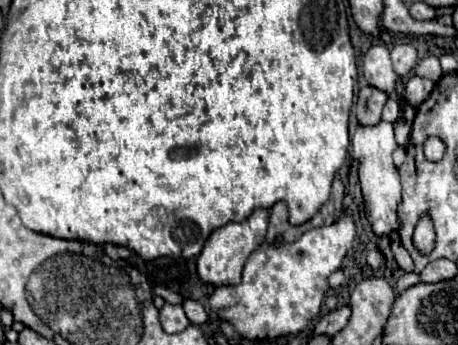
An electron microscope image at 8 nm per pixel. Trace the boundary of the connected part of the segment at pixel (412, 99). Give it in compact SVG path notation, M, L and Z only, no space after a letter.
M412 76L406 84L406 102L410 106L420 106L420 102L424 102L424 98L428 98L428 94L434 90L434 82L428 78L420 78L420 76Z

